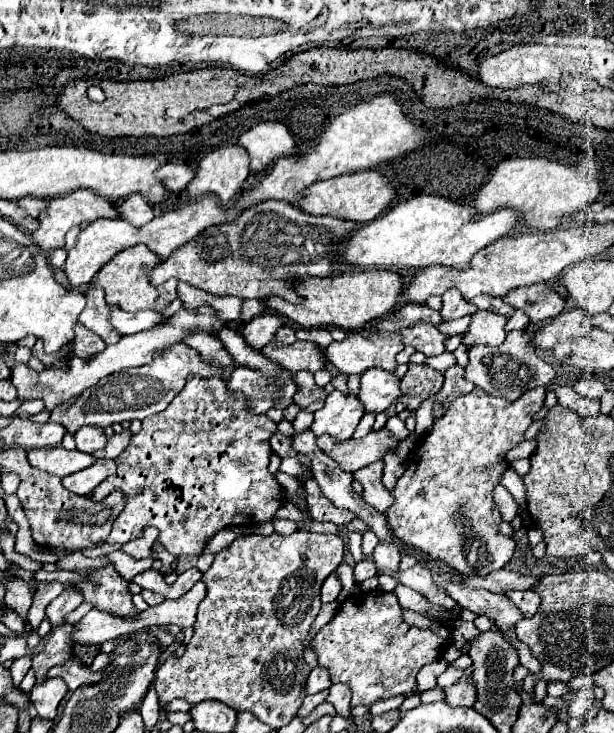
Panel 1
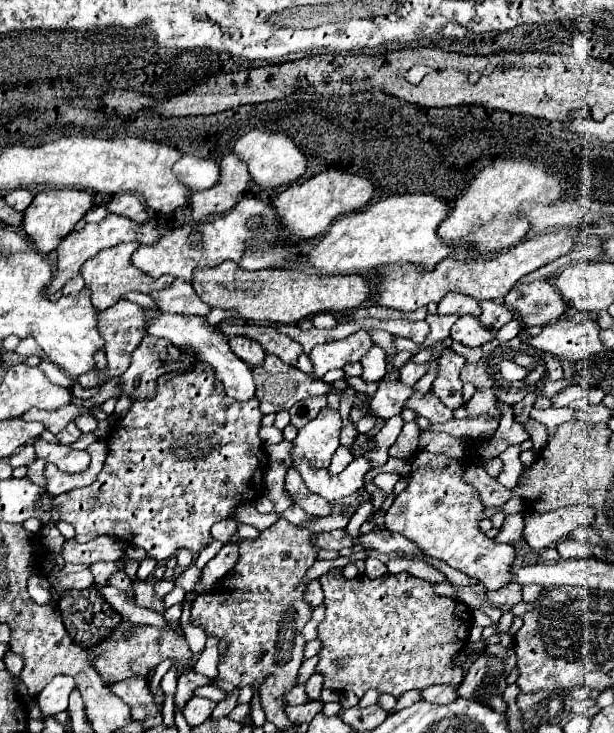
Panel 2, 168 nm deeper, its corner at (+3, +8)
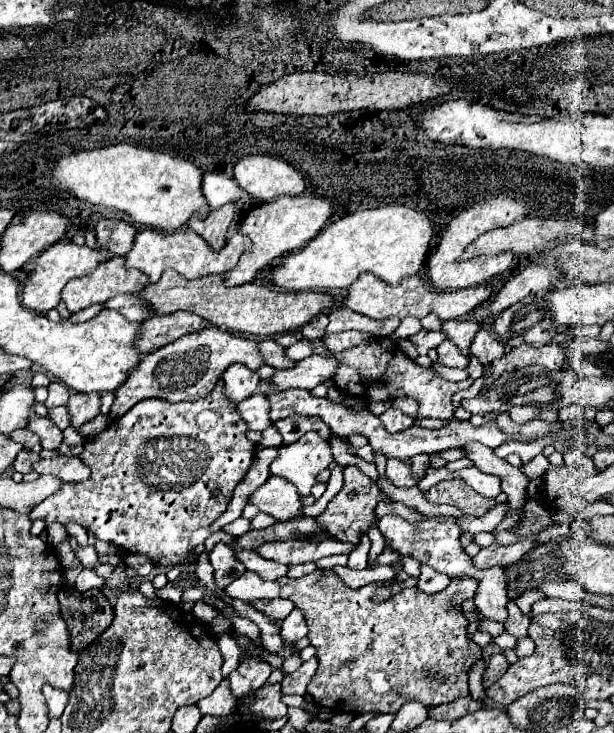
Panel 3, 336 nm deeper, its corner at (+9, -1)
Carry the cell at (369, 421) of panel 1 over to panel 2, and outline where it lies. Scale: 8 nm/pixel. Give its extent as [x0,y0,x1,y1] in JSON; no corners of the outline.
[327,446,353,475]

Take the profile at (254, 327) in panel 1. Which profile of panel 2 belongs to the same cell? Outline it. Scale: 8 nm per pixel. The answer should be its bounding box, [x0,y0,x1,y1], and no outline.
[229,336,265,368]

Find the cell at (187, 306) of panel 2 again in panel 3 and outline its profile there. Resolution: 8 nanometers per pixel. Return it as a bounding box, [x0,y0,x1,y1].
[105,295,153,321]

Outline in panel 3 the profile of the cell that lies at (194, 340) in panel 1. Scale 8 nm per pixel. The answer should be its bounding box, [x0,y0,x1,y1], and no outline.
[235,395,271,431]

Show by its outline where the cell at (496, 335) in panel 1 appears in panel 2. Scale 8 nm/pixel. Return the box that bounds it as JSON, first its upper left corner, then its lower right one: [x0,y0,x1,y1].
[451,316,493,348]

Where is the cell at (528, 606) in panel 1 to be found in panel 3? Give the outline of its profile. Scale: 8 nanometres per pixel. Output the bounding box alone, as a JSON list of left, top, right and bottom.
[515,591,543,613]

